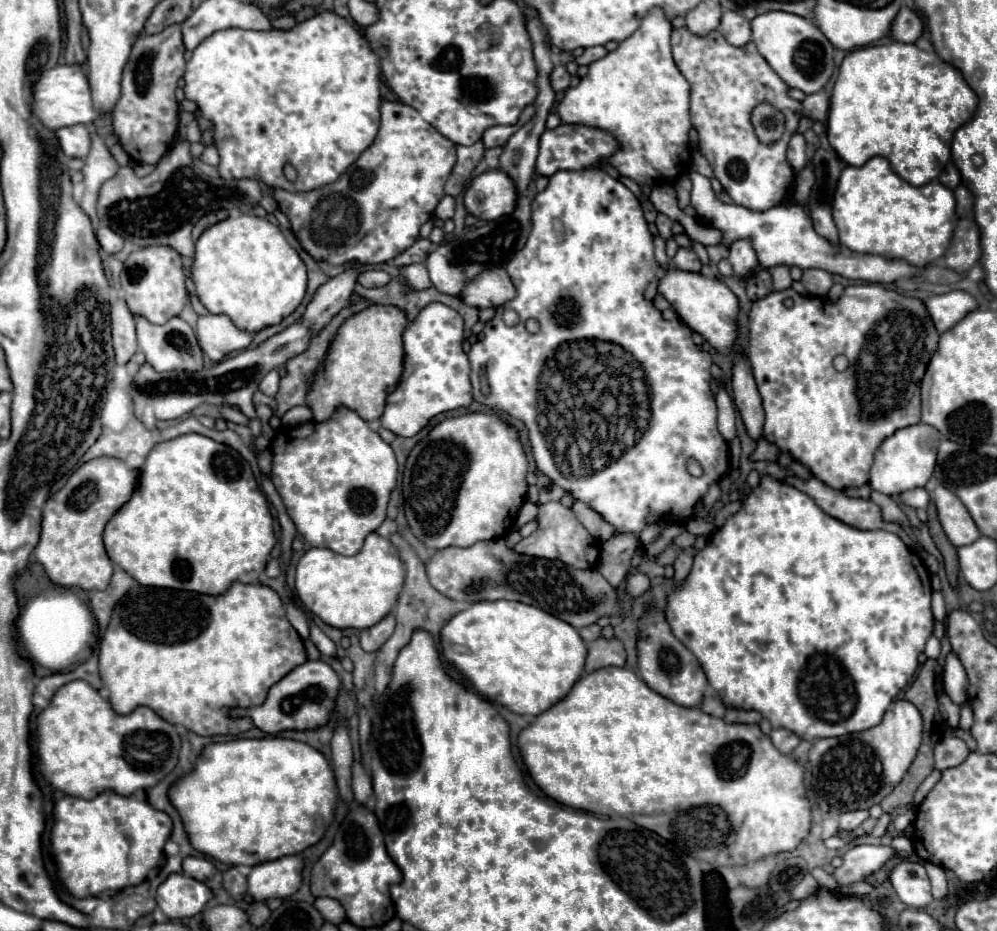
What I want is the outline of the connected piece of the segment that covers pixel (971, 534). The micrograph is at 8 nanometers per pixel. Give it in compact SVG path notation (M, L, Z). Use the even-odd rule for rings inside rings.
M939 485L933 491L933 501L937 505L943 531L955 547L963 547L979 539L981 533L977 531L977 525L973 523L969 511L965 511L965 505L957 499L957 495Z

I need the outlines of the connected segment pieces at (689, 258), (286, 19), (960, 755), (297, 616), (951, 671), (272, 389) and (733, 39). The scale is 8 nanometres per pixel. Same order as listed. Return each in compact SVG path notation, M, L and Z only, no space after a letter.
M679 249L677 255L673 257L673 267L681 269L681 271L691 271L691 273L699 273L701 271L701 261L697 259L697 255L691 249Z
M287 14L271 20L272 27L281 30L290 30L296 24L296 19L293 15Z
M945 737L935 747L935 769L945 771L967 759L967 745L957 737Z
M291 601L287 603L287 619L289 619L289 623L295 627L295 631L297 631L303 639L309 639L309 625L307 625L305 613L303 613L301 609L297 609Z
M951 653L945 661L943 667L943 691L945 695L955 703L955 705L963 705L967 701L967 673L961 665L961 661L957 659L955 653Z
M277 369L270 371L261 381L259 382L258 388L261 392L269 397L275 397L279 388L280 376Z
M733 11L723 13L719 31L735 47L743 47L743 45L747 45L751 41L751 25L749 25L749 21L743 15L733 15Z

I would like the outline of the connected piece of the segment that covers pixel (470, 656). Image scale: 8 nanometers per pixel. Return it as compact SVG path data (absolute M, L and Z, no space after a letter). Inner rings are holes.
M477 601L471 607L453 615L441 629L439 643L445 659L471 683L471 687L485 695L489 701L507 707L521 715L539 715L545 707L553 707L569 687L583 675L585 643L575 627L561 623L561 619L537 609L533 605L517 601Z

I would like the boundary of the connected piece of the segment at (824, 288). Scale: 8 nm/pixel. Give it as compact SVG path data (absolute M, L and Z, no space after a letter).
M809 269L809 271L803 271L801 283L805 285L807 293L813 295L813 297L825 297L827 291L831 289L831 285L833 285L831 273L821 271L821 269Z

